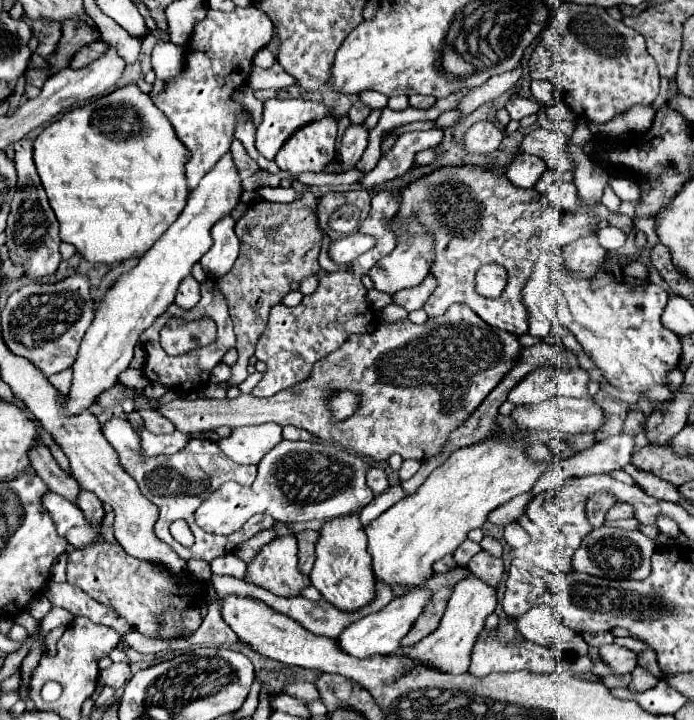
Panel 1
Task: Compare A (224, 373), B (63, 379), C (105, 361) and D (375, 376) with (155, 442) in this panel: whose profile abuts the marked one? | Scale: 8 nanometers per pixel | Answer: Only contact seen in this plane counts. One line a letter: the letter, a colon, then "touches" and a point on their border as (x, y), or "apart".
A: apart
B: apart
C: apart
D: touches (184, 432)

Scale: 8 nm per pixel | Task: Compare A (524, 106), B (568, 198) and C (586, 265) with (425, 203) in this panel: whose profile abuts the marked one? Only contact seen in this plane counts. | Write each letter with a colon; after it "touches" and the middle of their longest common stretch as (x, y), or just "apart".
A: apart
B: touches (554, 205)
C: touches (563, 257)

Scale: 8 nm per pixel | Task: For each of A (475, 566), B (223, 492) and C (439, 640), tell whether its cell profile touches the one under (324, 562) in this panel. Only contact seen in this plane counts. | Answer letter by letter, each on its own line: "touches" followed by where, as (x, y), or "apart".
A: apart
B: touches (341, 515)
C: apart

